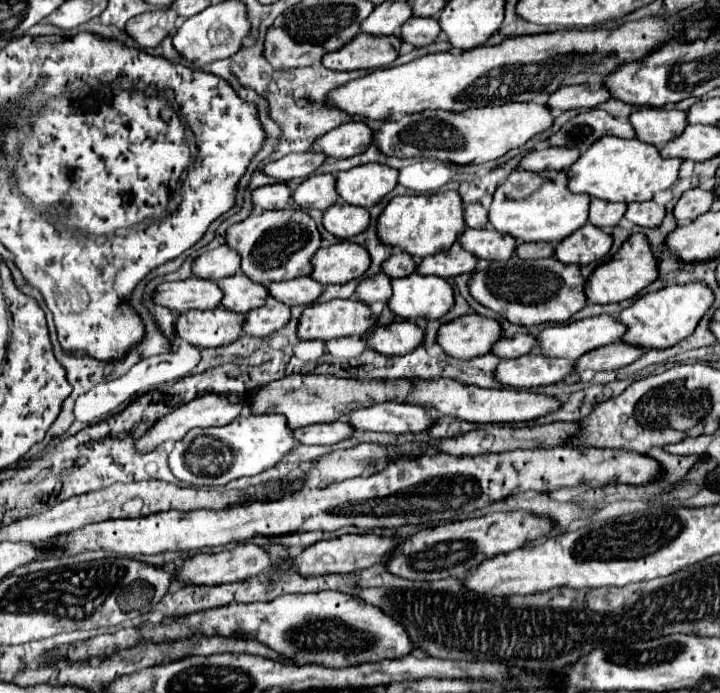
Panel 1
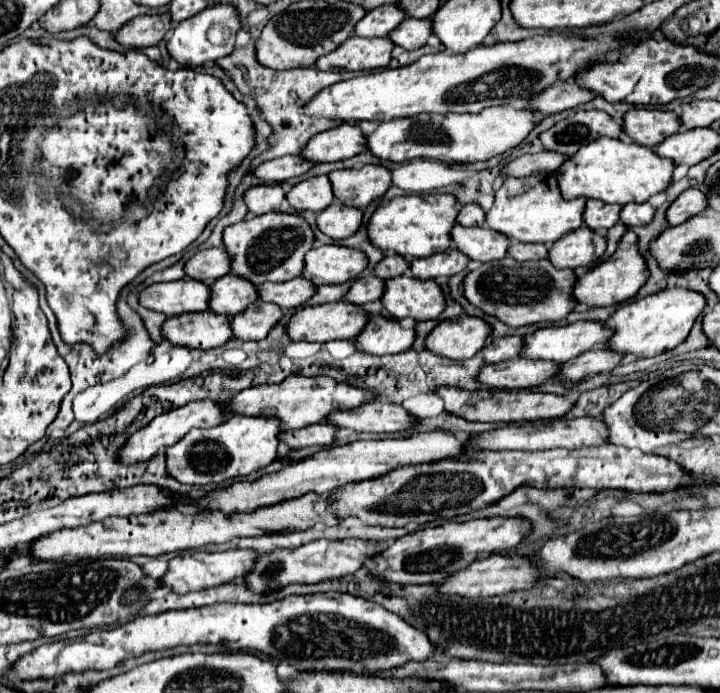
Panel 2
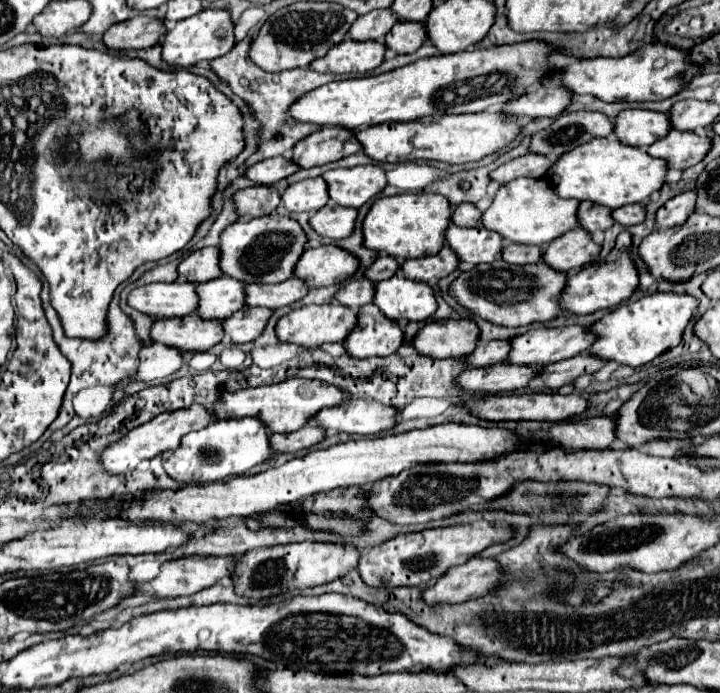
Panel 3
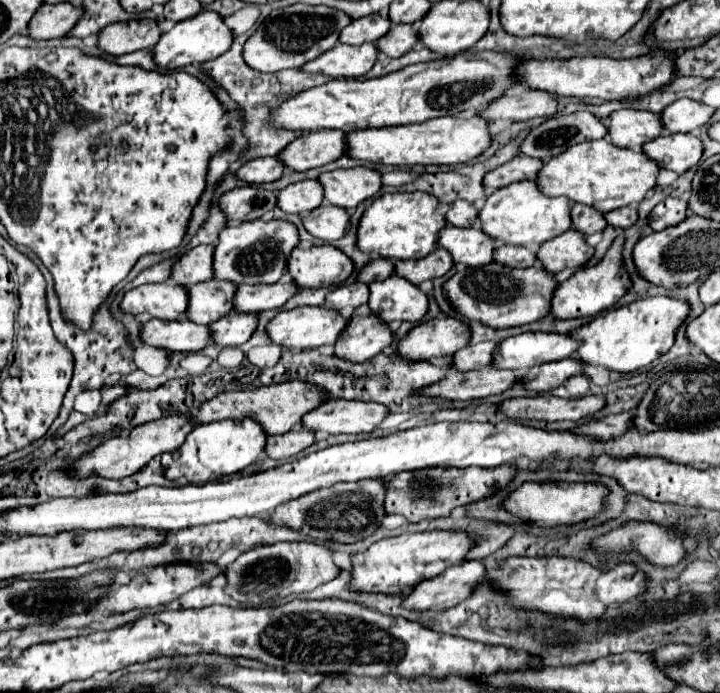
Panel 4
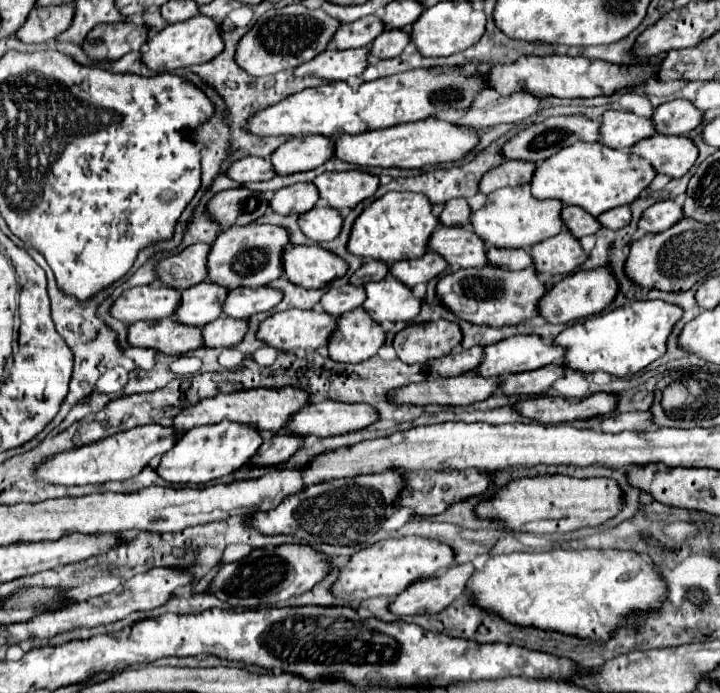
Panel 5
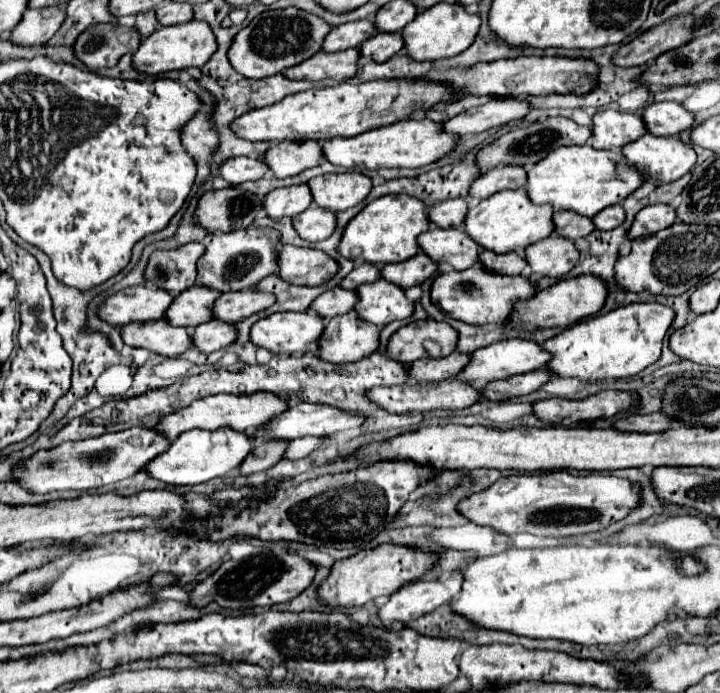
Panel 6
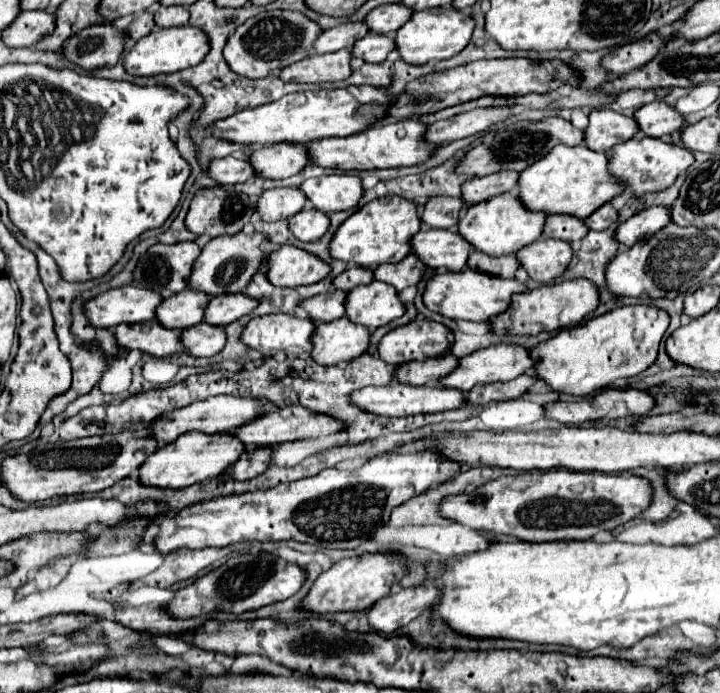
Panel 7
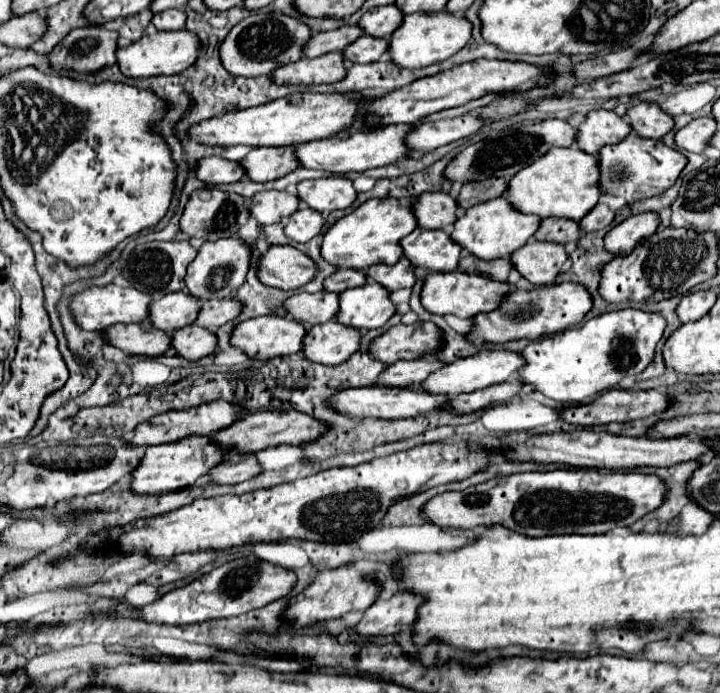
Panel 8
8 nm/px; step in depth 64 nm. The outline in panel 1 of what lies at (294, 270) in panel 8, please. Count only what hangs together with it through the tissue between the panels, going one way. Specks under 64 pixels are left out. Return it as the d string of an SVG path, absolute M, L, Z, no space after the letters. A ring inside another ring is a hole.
M338 242L314 254L312 278L322 284L346 284L370 268L370 254L354 242Z

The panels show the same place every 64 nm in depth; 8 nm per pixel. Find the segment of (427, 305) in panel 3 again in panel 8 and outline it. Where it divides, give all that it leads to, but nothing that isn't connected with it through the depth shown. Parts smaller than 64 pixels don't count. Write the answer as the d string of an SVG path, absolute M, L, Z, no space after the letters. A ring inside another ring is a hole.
M368 282L340 294L340 312L336 320L352 328L370 330L384 326L394 314L396 306L390 300L390 290L382 288L382 284Z

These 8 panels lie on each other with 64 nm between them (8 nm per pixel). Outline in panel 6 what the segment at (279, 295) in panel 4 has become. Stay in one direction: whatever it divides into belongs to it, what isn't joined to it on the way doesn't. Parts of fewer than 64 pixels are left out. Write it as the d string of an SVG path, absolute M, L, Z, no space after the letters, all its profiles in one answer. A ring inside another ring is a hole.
M246 288L242 292L224 292L214 304L214 318L236 324L256 312L270 308L276 302L276 296L270 292L260 292L256 288Z

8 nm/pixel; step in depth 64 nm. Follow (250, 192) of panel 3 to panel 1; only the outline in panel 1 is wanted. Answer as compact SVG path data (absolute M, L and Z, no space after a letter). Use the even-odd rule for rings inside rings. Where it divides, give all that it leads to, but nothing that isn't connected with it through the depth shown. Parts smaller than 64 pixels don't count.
M276 182L270 186L256 188L252 192L252 202L254 206L262 210L278 210L278 208L288 208L292 204L292 190L288 188L286 182Z

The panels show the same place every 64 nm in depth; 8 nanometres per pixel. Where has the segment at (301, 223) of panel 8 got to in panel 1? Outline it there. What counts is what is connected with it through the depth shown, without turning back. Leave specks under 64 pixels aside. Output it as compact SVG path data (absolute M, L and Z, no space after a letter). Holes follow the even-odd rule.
M340 198L330 210L324 212L322 224L336 238L348 240L352 236L362 234L370 226L370 212L366 208L362 208L362 206L346 204Z

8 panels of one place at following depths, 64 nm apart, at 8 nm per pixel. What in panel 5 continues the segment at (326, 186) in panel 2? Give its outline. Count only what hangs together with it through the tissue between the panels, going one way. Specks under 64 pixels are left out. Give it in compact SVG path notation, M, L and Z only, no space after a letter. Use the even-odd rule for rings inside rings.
M304 182L304 184L292 184L292 186L278 190L274 194L274 198L270 200L270 206L278 214L300 216L300 214L312 210L318 204L318 200L320 200L318 188L312 182Z

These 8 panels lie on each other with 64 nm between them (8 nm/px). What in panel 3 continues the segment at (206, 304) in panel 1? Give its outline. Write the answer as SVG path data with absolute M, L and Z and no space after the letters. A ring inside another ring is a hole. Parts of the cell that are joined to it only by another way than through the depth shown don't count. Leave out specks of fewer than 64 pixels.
M176 280L170 284L146 284L130 292L128 304L144 314L170 318L170 316L186 316L198 310L198 292L194 282Z

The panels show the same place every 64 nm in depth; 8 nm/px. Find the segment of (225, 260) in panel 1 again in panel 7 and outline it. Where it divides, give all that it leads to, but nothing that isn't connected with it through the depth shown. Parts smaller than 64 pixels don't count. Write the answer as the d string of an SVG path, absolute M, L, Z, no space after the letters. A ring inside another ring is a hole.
M196 242L152 246L134 270L134 286L172 296L188 288L192 264L200 254Z

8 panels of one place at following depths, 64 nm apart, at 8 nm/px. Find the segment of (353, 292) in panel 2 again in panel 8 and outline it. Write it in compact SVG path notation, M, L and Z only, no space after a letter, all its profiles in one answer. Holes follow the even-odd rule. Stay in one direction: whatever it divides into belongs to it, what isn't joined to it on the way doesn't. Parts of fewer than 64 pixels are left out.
M318 292L318 294L296 294L290 300L286 300L288 314L294 316L294 320L314 326L328 320L334 320L338 316L338 298L340 294L334 292Z

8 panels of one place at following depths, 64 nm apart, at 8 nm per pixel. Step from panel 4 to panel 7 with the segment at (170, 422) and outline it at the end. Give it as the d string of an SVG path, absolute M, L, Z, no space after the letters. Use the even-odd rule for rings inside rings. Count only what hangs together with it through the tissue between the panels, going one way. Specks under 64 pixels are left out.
M130 430L78 438L64 444L46 444L38 446L30 454L6 458L2 462L2 482L14 496L24 502L42 502L64 494L92 494L110 488L122 478L134 474L156 450L158 442L154 440L154 436L134 436L134 432Z

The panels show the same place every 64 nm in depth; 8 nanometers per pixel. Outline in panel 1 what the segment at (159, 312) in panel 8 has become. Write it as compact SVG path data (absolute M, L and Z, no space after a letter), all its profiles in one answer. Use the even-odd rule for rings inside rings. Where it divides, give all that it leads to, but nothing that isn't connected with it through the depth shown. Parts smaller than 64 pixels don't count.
M238 272L234 276L228 276L226 280L218 280L218 286L224 290L222 308L228 308L232 312L250 312L254 308L260 308L266 304L270 292L264 284L258 284L250 280L246 274Z

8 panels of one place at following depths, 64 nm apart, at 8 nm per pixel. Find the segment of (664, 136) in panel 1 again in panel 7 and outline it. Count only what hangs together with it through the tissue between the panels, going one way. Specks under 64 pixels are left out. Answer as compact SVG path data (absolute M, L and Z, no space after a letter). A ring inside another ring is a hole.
M610 108L592 110L586 132L586 146L594 152L610 152L616 144L634 138L640 128L632 116L624 116Z

